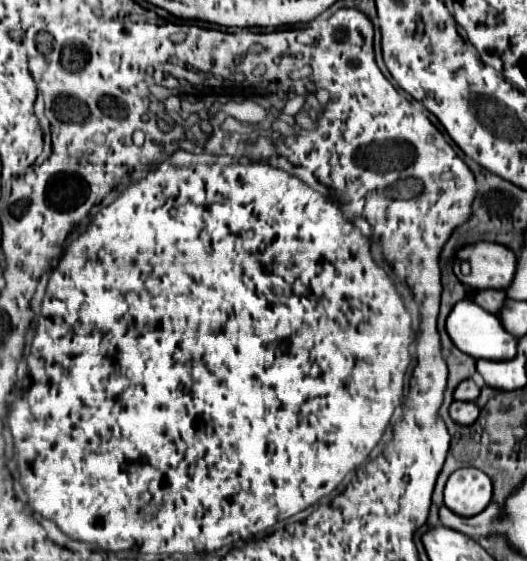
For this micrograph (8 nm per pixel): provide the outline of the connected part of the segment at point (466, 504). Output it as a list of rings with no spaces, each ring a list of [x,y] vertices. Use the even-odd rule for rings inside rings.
[[[475,467],[457,469],[445,485],[445,505],[457,515],[477,515],[491,503],[491,479]]]

